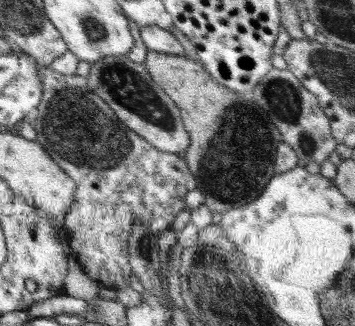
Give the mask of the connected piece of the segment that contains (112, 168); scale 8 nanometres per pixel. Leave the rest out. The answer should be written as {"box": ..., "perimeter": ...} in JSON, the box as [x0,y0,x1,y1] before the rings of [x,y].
{"box":[32,66,197,290],"perimeter":[[[39,66],[43,95],[37,107],[32,127],[36,131],[35,142],[66,172],[76,184],[73,205],[65,214],[62,227],[66,229],[67,245],[81,269],[95,283],[112,290],[126,288],[132,276],[128,257],[128,237],[135,222],[143,222],[158,238],[168,230],[178,212],[187,208],[184,198],[197,188],[194,176],[178,153],[166,153],[131,132],[116,114],[89,88],[87,78],[77,74],[65,75],[49,66]]]}

